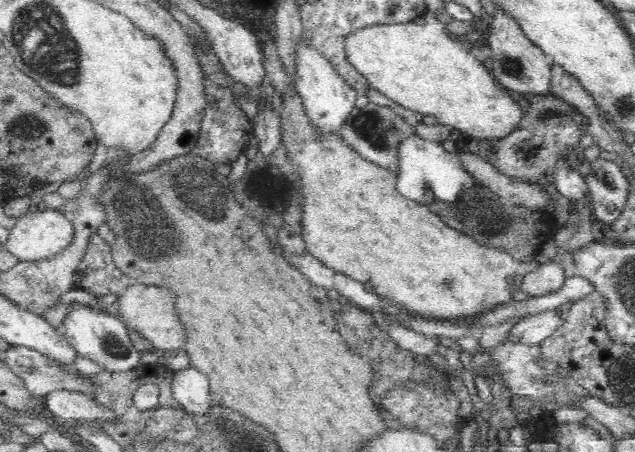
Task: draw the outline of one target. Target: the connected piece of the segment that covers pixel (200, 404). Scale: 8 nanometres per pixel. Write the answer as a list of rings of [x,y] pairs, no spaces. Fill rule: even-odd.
[[[195,367],[183,369],[183,371],[174,371],[173,375],[173,394],[179,400],[183,409],[195,418],[211,415],[213,405],[211,384],[209,376],[199,371]]]

